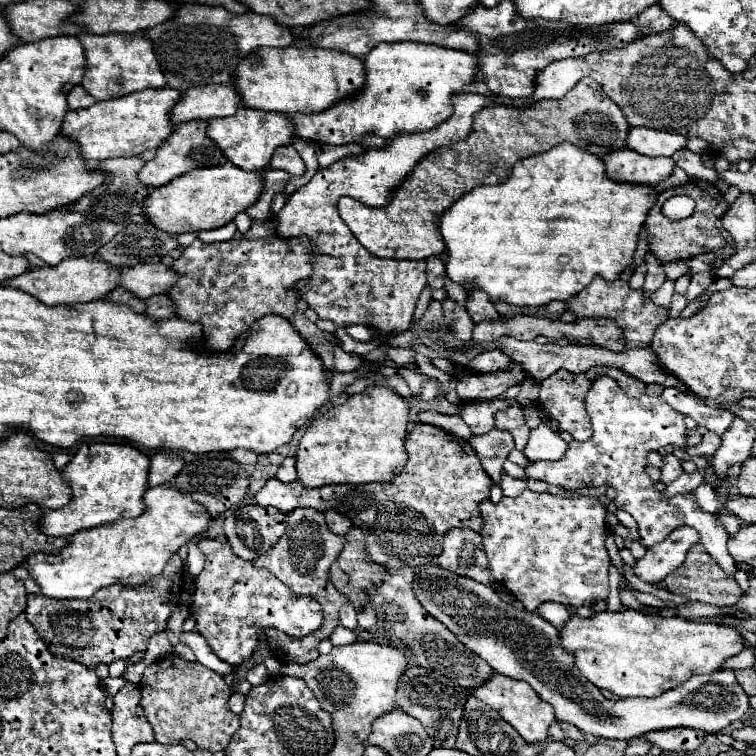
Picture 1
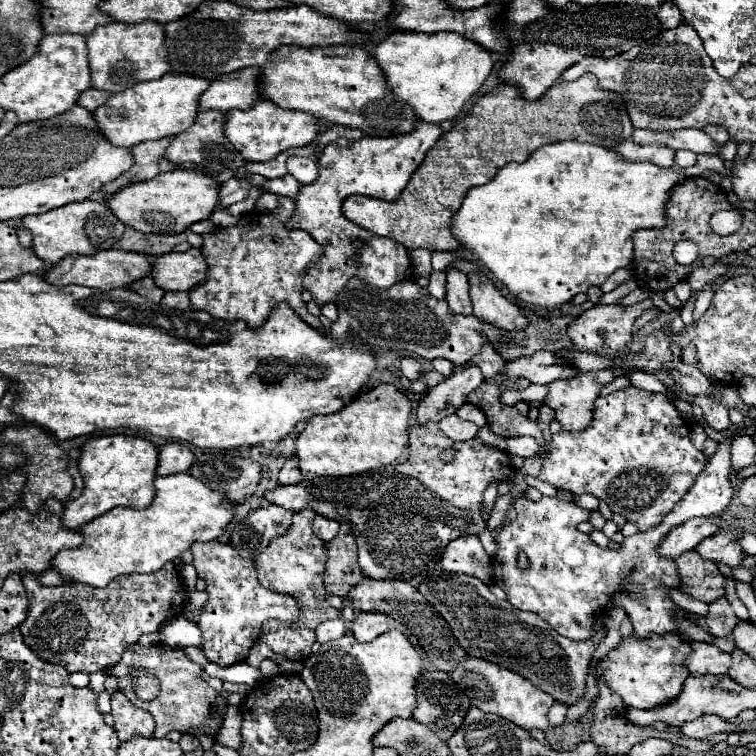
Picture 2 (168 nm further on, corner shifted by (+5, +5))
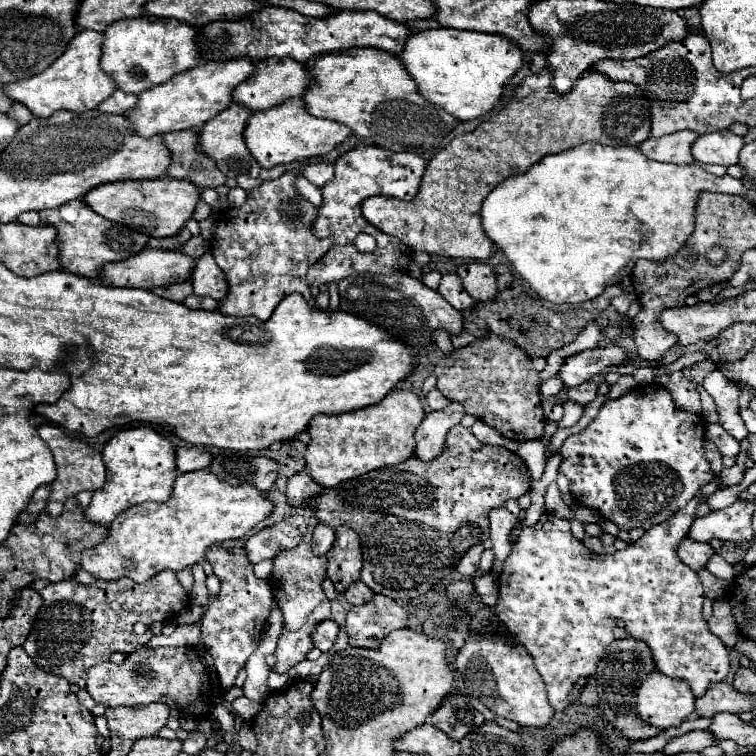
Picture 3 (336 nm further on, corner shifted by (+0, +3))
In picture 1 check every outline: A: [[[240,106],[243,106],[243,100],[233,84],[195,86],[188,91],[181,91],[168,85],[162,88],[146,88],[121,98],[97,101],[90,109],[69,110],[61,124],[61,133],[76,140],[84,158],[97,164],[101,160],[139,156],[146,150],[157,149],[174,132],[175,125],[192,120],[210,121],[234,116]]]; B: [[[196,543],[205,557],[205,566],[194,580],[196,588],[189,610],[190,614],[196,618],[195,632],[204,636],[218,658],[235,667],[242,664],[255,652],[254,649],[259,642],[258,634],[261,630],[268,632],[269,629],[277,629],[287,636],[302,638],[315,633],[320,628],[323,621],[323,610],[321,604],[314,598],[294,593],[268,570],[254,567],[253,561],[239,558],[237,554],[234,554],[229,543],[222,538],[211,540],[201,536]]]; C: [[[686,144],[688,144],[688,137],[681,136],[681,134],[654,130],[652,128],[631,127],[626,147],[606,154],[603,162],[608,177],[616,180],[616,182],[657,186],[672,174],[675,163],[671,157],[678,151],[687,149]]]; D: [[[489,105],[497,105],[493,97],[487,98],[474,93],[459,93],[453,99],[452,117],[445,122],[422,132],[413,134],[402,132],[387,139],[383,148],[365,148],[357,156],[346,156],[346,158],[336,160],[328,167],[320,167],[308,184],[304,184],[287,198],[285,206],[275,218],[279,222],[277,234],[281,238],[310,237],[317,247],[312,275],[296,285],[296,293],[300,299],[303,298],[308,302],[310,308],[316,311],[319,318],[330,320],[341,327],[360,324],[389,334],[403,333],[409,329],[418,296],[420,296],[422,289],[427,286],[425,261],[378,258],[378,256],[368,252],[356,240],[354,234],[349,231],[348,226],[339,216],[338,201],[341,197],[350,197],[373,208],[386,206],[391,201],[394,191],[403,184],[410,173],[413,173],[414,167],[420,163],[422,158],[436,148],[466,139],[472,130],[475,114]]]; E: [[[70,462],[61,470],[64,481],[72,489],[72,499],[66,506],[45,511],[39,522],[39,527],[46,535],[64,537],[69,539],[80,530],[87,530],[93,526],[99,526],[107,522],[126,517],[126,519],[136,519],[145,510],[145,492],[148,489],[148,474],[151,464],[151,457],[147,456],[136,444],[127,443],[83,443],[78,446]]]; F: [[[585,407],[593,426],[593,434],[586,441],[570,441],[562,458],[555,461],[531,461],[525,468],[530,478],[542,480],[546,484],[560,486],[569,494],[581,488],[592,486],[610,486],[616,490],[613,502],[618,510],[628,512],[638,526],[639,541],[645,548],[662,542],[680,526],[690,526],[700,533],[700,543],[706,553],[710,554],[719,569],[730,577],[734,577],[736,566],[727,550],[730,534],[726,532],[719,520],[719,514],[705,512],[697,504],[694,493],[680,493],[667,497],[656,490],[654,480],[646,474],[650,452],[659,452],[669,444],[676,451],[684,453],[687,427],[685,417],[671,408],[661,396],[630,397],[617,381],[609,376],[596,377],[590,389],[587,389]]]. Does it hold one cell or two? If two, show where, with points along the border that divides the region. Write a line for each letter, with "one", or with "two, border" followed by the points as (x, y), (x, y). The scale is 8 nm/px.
A: two, border (183, 91), (171, 109), (170, 118), (174, 125)
B: one
C: two, border (626, 147), (645, 155), (670, 157)
D: one
E: one
F: one

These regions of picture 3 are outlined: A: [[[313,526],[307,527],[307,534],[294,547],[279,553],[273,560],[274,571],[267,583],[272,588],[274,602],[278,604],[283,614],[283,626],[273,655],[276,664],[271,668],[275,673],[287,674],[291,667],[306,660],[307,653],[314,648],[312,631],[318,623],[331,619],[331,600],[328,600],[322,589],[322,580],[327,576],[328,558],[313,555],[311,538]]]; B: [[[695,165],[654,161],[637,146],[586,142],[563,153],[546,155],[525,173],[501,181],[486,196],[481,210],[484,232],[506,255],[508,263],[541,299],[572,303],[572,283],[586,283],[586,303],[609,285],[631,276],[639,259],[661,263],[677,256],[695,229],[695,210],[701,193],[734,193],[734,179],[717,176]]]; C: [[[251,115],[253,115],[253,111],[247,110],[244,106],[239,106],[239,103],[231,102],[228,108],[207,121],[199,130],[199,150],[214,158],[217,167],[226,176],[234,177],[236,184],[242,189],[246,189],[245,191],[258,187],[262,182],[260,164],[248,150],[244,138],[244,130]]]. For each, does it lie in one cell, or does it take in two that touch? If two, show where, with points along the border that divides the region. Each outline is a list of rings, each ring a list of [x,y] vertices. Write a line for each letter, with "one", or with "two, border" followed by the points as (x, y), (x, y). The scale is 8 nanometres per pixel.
A: one
B: one
C: one

